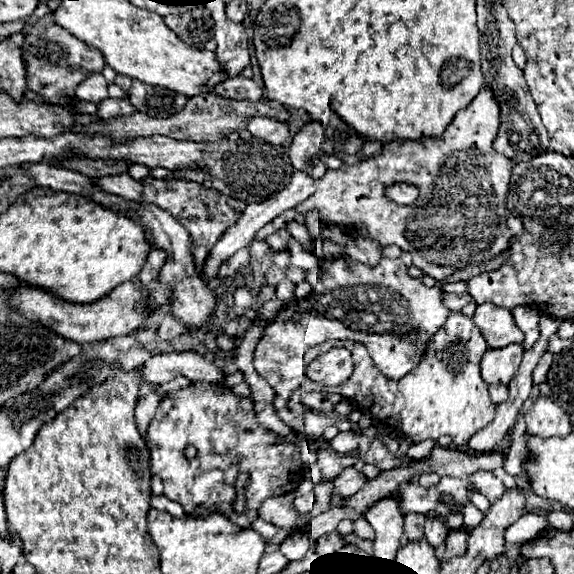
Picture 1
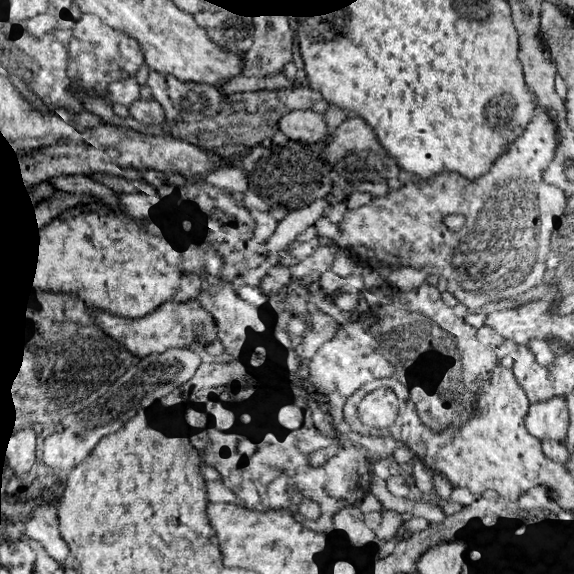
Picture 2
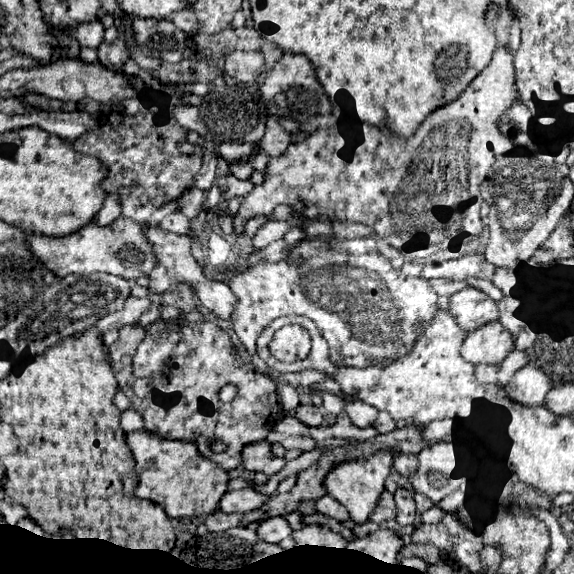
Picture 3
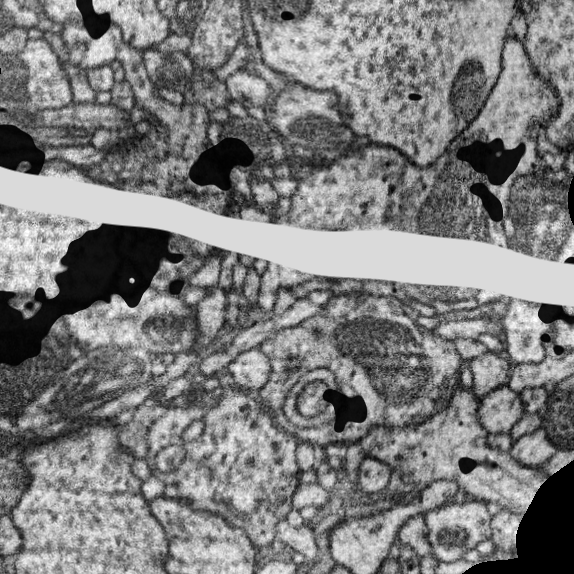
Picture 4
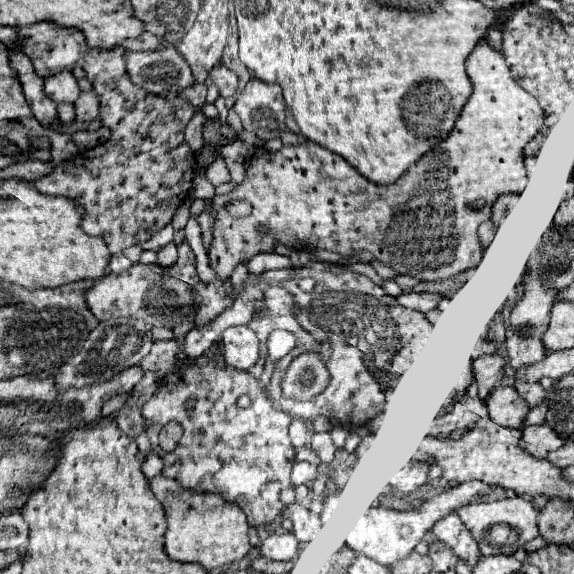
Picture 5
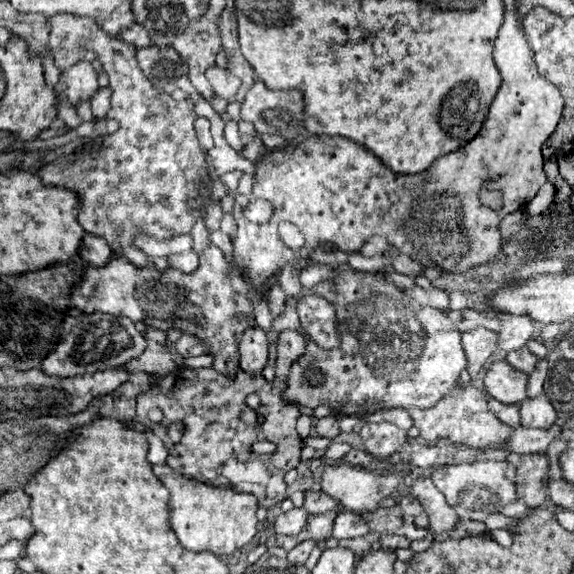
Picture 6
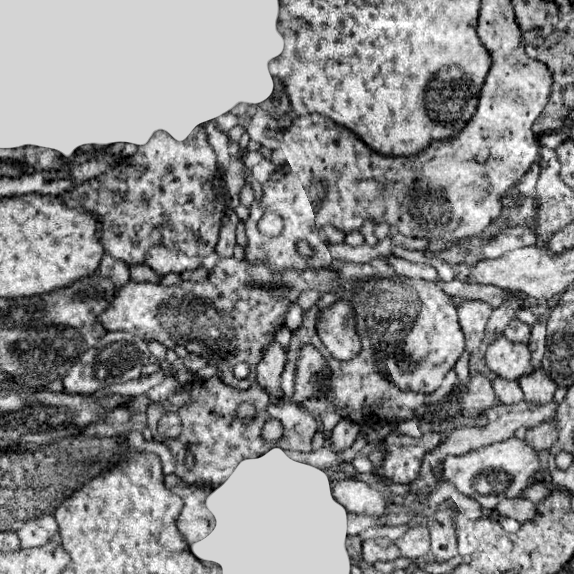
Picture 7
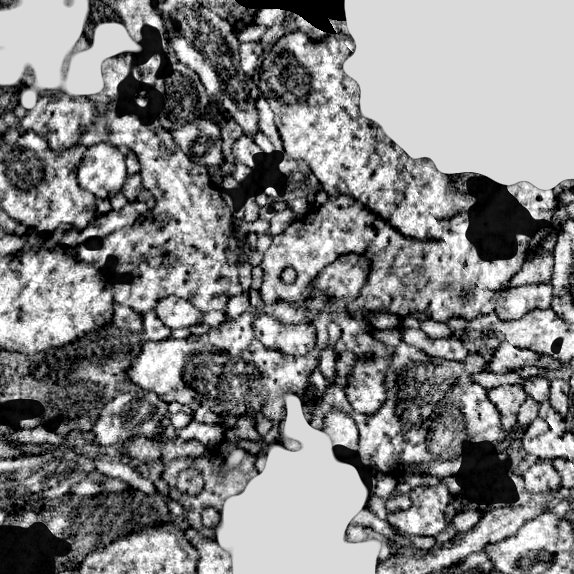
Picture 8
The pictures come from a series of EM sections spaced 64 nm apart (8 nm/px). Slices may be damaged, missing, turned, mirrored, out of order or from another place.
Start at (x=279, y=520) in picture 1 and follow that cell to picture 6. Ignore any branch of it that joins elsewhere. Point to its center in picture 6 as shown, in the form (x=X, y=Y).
(x=317, y=503)

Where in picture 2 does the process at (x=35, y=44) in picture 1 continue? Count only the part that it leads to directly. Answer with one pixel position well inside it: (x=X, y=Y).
(x=97, y=53)

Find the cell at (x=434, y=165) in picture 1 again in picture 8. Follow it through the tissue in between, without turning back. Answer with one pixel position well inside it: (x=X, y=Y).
(x=446, y=279)

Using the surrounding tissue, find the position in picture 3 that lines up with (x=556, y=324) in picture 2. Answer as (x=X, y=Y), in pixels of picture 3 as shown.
(x=506, y=267)

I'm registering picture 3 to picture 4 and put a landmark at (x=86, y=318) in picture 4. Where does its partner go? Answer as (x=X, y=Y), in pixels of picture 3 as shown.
(x=62, y=245)

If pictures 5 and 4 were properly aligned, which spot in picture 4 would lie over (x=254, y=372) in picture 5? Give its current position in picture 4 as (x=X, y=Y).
(x=267, y=396)

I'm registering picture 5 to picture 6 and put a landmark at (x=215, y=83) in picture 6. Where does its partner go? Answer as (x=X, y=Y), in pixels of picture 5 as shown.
(x=215, y=80)

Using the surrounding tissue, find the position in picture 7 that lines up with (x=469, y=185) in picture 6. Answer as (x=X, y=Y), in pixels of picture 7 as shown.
(x=461, y=161)

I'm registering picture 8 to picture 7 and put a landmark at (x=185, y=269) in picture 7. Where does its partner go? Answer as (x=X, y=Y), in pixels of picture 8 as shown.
(x=203, y=322)

